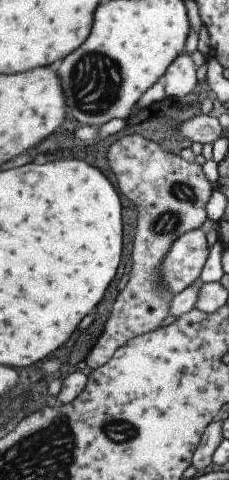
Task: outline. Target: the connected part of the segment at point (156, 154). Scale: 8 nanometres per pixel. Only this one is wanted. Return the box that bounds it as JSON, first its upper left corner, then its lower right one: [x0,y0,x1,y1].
[84,134,213,369]

